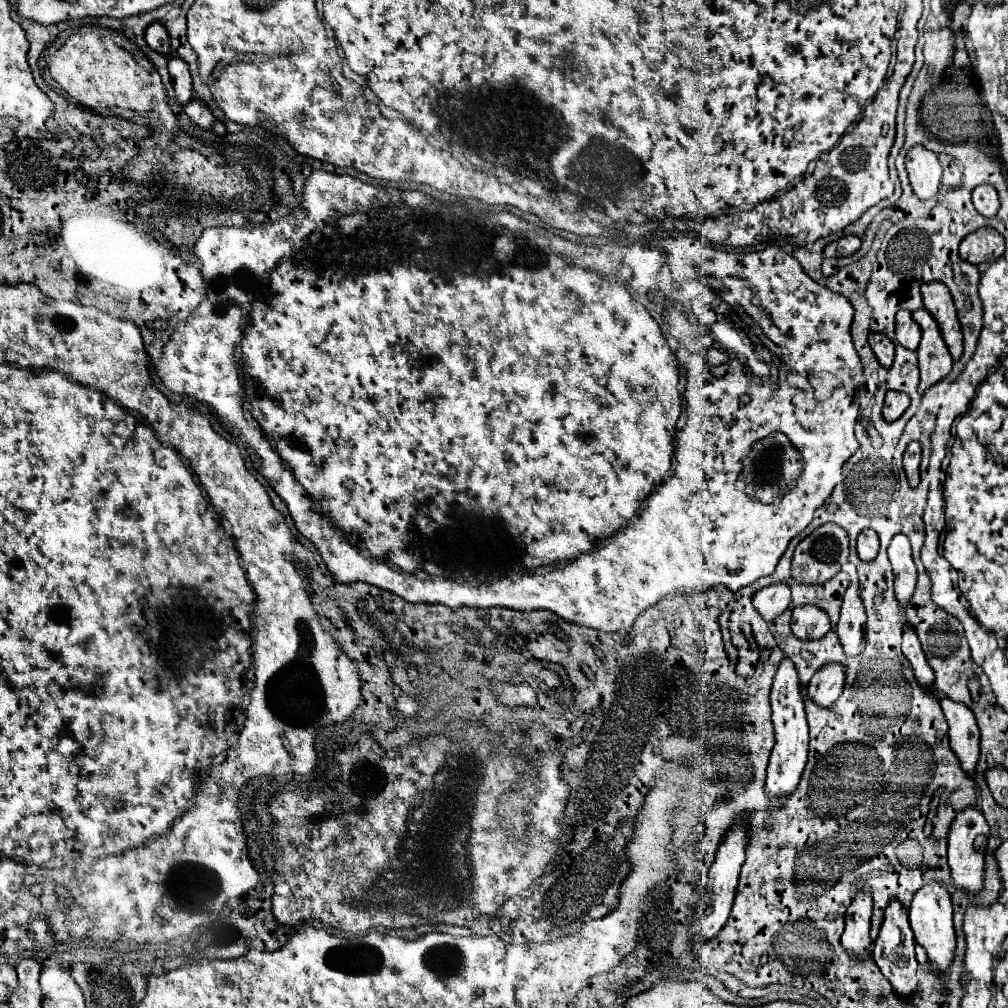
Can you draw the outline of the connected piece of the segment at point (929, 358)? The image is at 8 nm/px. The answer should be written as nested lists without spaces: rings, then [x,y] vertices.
[[[921,308],[921,310],[913,312],[913,318],[923,330],[923,338],[917,348],[919,370],[921,370],[921,382],[917,386],[917,392],[925,394],[927,388],[937,384],[939,380],[943,380],[951,372],[953,358],[945,346],[945,340],[939,332],[939,326],[931,318],[931,314],[925,312],[925,308]]]

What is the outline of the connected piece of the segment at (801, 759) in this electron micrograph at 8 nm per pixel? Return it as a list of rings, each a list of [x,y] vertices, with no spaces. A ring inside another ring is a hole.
[[[785,658],[773,678],[773,688],[771,688],[771,708],[773,708],[773,730],[775,730],[775,746],[771,750],[769,766],[767,766],[767,782],[765,782],[765,792],[769,800],[785,800],[795,792],[803,768],[807,764],[807,742],[809,742],[809,728],[805,720],[805,710],[803,710],[803,696],[801,696],[801,684],[797,678],[797,670],[789,658]]]

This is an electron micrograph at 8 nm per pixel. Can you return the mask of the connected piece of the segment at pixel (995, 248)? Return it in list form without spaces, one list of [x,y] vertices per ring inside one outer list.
[[[979,228],[961,242],[959,256],[969,264],[981,264],[981,262],[995,262],[997,258],[1001,258],[1003,250],[1005,240],[999,232],[995,232],[993,228]]]

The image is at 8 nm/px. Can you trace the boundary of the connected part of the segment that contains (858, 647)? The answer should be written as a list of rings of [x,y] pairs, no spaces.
[[[849,584],[843,606],[841,606],[841,618],[835,626],[835,632],[839,636],[839,644],[843,646],[845,656],[857,656],[865,650],[867,636],[865,636],[865,608],[859,600],[857,586]]]

